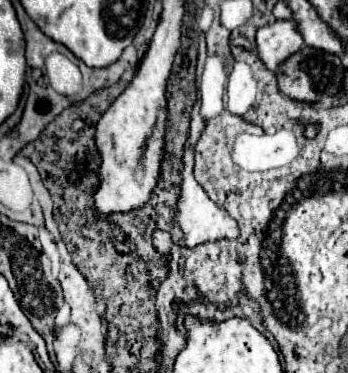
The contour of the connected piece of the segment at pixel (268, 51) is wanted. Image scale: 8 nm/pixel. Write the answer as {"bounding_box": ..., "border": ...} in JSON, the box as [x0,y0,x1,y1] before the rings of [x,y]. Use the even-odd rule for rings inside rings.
{"bounding_box":[257,20,303,70],"border":[[[277,20],[257,30],[257,50],[269,70],[277,70],[291,54],[303,48],[303,36],[295,20]]]}

